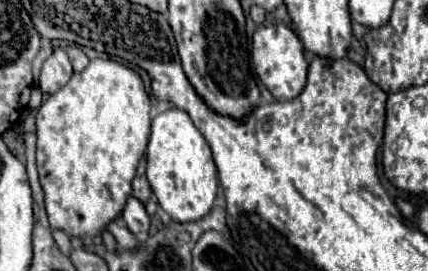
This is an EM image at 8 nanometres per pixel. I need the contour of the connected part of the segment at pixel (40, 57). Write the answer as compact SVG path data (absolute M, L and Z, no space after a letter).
M52 47L42 48L33 60L32 73L34 84L37 84L38 82L43 62L46 60L46 57L50 56L51 53Z

